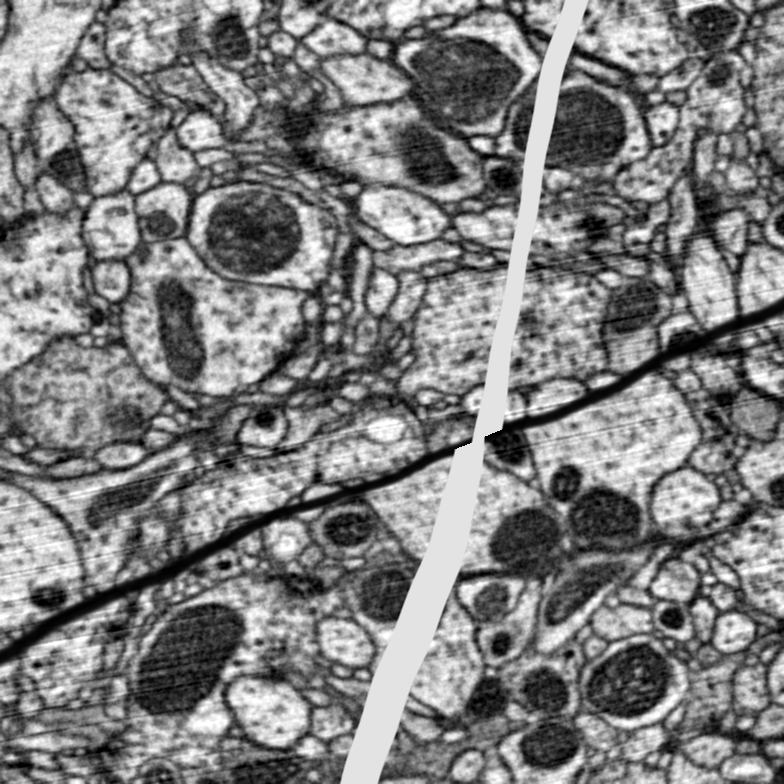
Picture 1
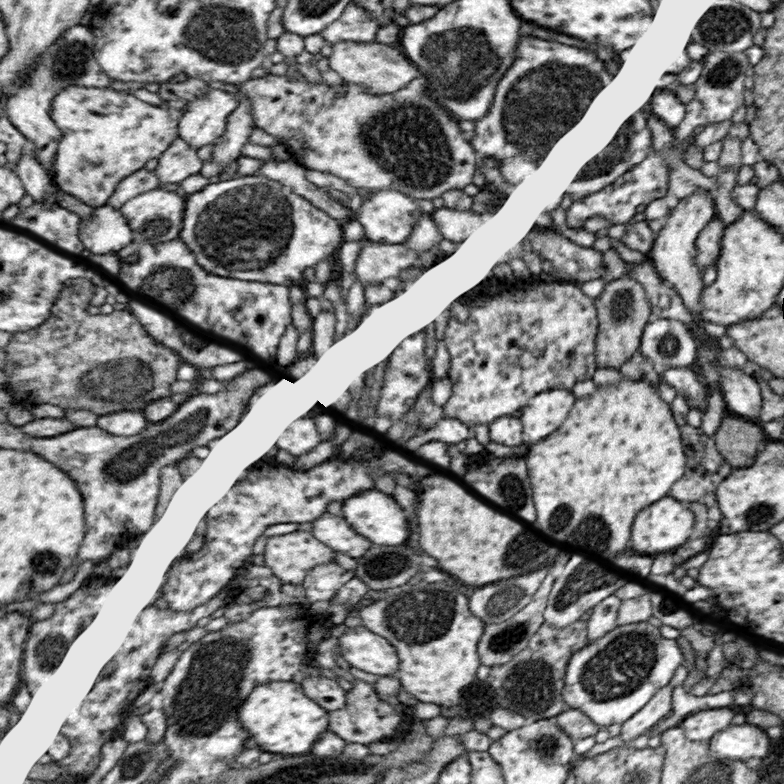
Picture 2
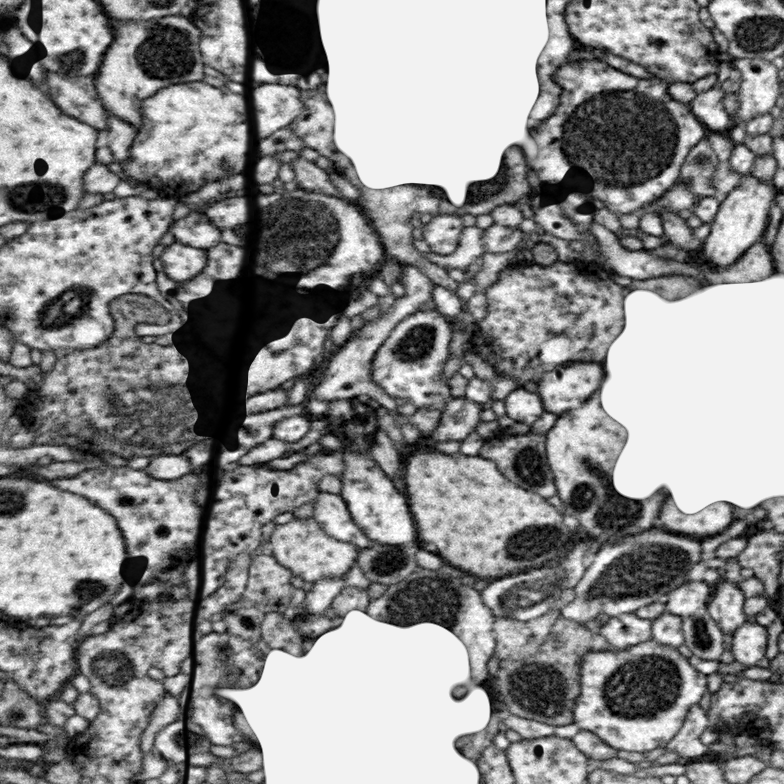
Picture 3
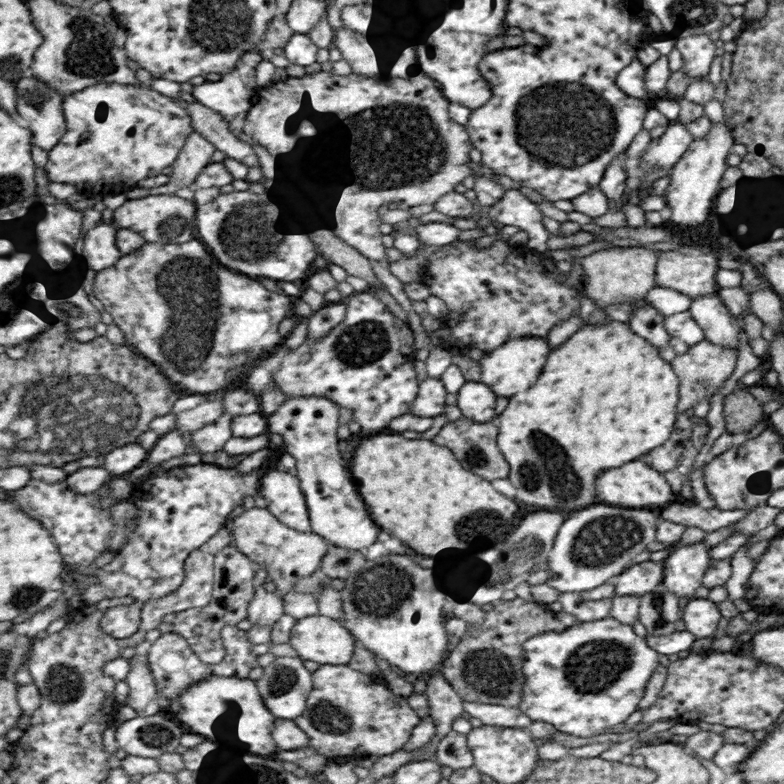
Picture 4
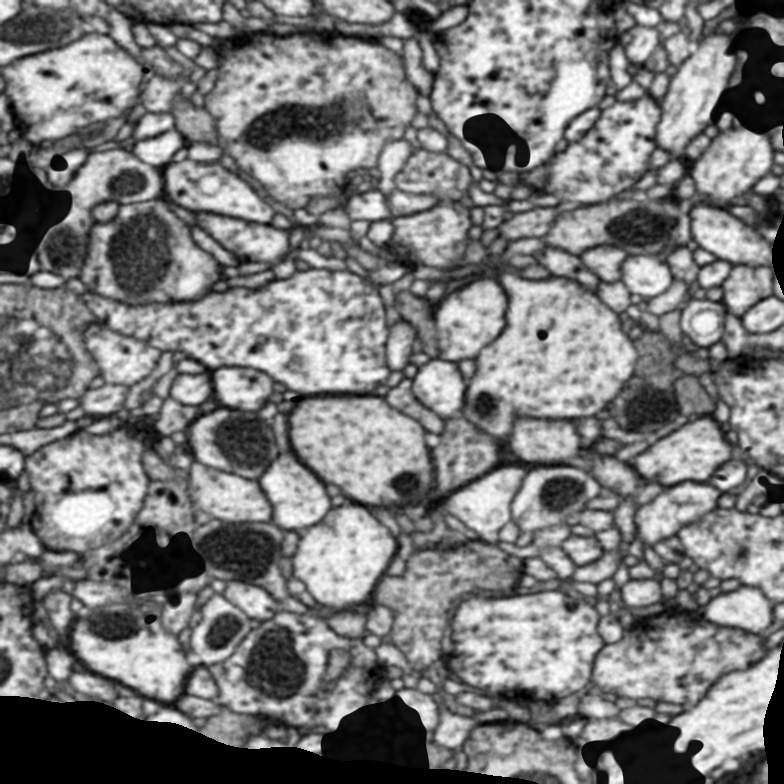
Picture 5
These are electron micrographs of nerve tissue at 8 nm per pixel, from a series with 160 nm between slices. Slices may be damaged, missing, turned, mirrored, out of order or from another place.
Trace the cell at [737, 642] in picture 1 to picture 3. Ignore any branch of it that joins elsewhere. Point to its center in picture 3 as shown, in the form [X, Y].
[749, 641]

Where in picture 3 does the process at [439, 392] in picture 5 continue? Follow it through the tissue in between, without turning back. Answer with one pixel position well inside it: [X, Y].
[521, 406]

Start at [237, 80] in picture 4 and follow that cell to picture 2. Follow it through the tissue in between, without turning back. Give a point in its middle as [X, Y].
[206, 117]

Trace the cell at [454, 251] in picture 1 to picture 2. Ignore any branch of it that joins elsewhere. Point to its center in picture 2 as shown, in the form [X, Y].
[376, 262]

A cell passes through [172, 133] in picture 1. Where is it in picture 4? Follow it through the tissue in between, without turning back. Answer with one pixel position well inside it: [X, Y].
[197, 155]

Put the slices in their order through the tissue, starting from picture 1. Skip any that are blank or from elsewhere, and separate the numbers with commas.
1, 2, 3, 4, 5

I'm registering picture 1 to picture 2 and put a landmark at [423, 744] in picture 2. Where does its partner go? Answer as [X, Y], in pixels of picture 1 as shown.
[425, 742]

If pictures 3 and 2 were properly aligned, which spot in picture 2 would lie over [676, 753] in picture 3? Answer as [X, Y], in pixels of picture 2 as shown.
[643, 719]

